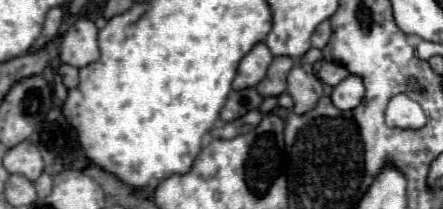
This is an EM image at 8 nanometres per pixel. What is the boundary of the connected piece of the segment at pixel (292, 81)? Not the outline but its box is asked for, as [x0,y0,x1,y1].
[287,49,325,113]

